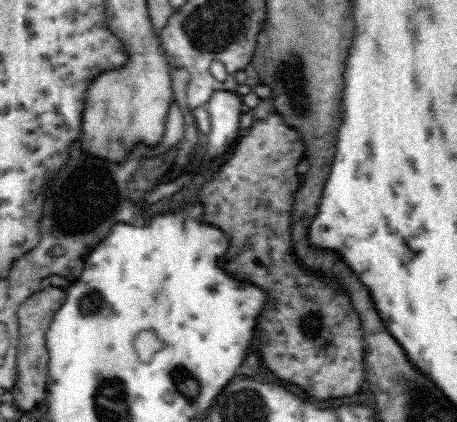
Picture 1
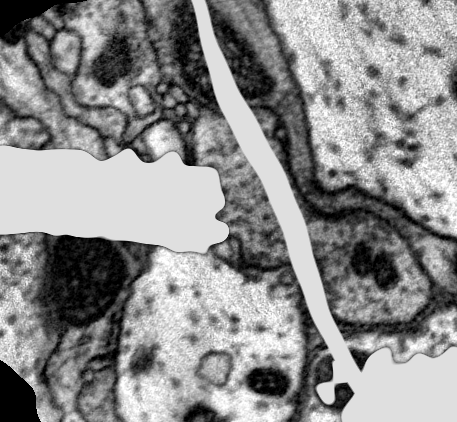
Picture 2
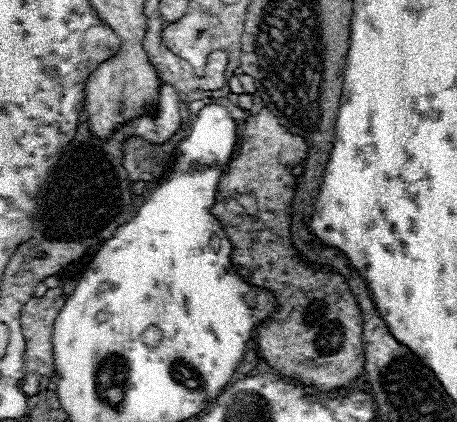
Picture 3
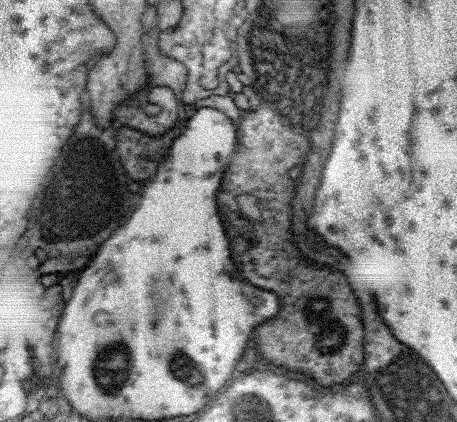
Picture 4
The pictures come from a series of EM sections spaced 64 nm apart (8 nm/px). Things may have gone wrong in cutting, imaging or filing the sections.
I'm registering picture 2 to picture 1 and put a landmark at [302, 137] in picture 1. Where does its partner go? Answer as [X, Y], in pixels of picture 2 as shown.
[267, 105]

